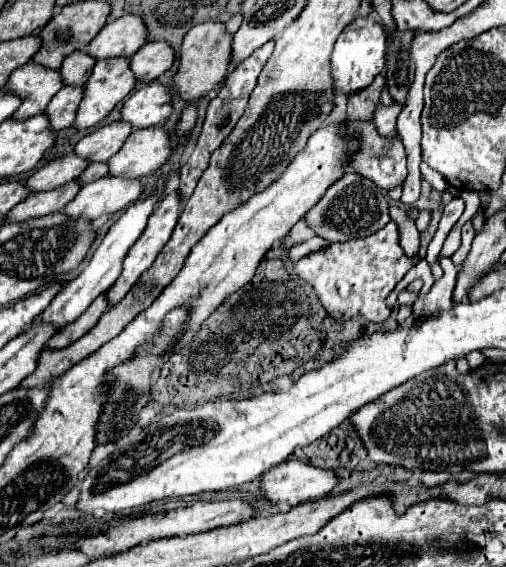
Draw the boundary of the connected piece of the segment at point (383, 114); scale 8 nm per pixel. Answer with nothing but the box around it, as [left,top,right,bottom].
[372,101,402,137]

